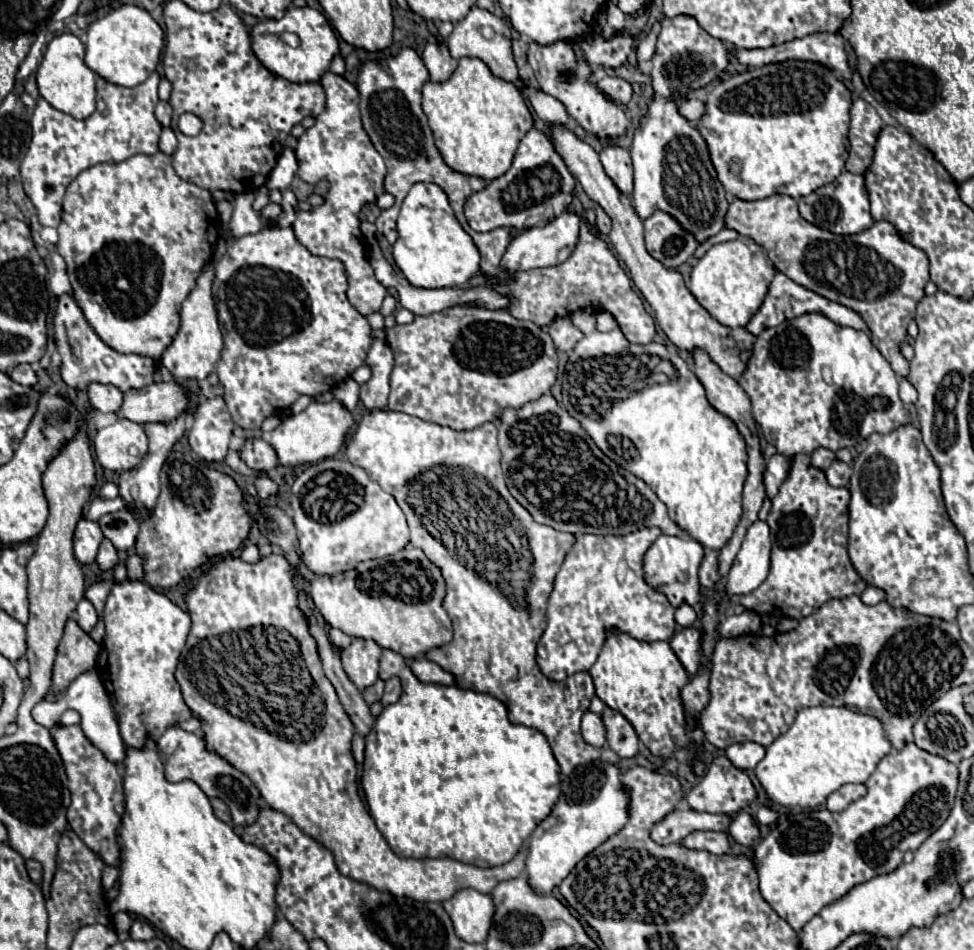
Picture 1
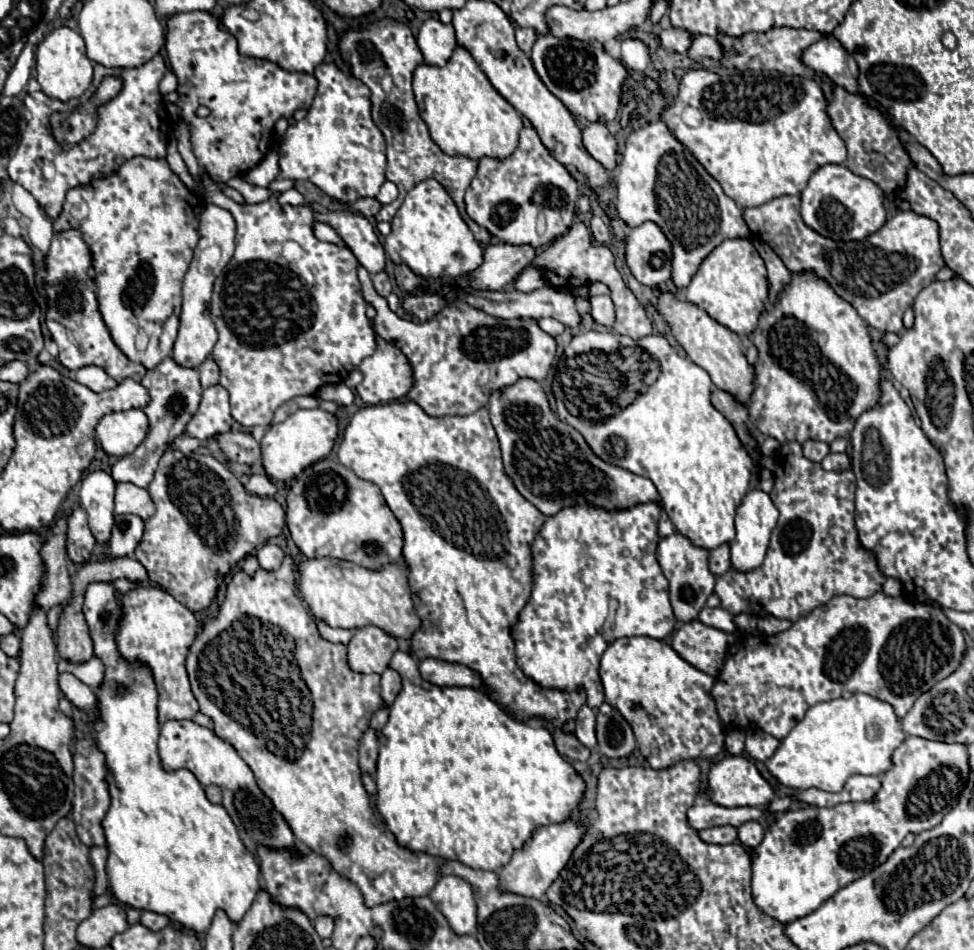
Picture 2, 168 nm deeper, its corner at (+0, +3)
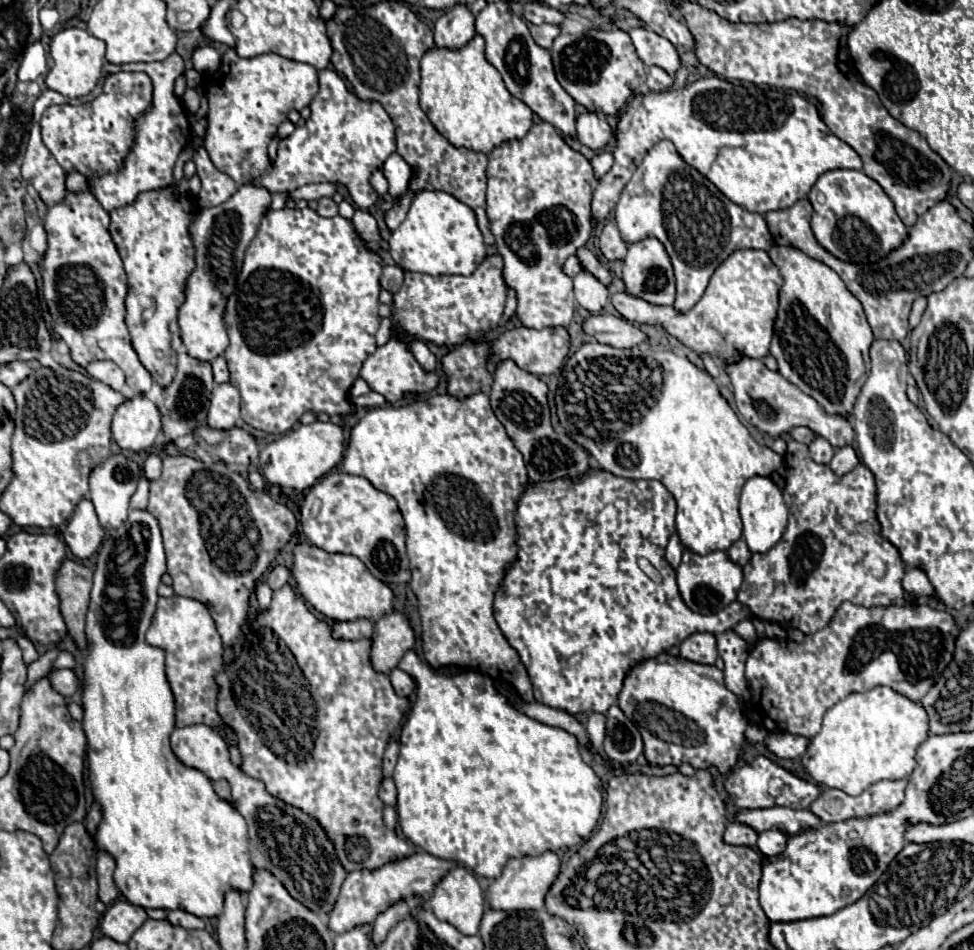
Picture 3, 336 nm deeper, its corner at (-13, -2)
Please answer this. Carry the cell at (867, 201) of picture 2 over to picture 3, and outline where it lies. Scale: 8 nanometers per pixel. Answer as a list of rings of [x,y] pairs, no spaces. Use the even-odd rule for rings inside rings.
[[[830,170],[818,178],[808,194],[814,206],[812,230],[820,246],[846,262],[876,262],[890,250],[898,248],[908,236],[892,200],[884,194],[878,182],[860,170]]]

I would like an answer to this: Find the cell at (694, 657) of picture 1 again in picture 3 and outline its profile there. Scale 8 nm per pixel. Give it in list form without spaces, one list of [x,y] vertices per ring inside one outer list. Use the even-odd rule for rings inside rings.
[[[696,632],[680,644],[680,656],[698,664],[716,664],[718,646],[716,636],[710,632]]]

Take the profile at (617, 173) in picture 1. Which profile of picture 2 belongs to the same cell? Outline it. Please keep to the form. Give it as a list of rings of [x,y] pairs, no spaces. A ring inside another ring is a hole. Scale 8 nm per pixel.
[[[587,123],[583,127],[583,145],[587,153],[597,159],[605,169],[613,169],[619,155],[617,155],[617,141],[615,137],[607,131],[605,123]]]

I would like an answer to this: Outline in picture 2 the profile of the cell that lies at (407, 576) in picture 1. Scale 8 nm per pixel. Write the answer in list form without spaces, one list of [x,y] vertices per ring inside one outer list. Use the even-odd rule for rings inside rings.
[[[333,557],[303,559],[297,563],[297,585],[313,617],[331,627],[359,629],[375,625],[393,637],[409,639],[421,625],[413,609],[413,595],[407,585],[407,567],[403,563],[391,563],[381,571],[371,571]]]

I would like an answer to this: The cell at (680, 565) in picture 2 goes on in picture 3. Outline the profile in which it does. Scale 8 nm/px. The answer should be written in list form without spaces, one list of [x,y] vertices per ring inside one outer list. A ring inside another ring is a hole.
[[[684,550],[682,562],[676,568],[676,578],[678,578],[680,596],[692,612],[716,614],[718,610],[726,608],[730,602],[736,600],[736,594],[742,584],[742,568],[734,566],[734,562],[726,558],[726,552],[716,550],[706,556],[700,556],[694,554],[692,550]]]

